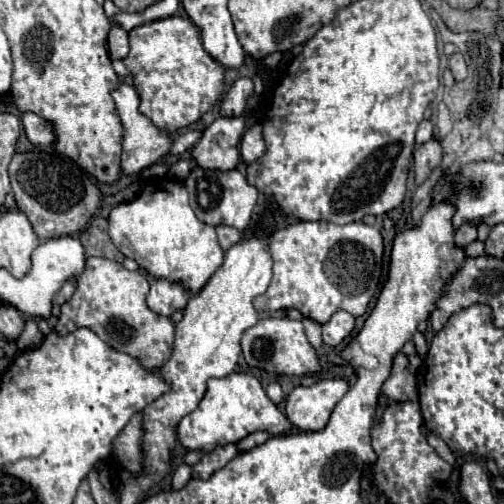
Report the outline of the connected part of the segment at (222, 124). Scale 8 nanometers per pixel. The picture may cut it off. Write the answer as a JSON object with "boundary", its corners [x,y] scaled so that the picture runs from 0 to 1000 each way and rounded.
{"boundary":[[[435,232],[407,260],[395,284],[379,296],[395,331],[458,339],[474,323],[474,284],[486,264],[482,232]]]}

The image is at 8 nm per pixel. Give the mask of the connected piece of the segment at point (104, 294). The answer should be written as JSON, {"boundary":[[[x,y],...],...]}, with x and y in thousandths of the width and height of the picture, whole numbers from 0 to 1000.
{"boundary":[[[177,510],[169,538],[153,554],[153,573],[109,641],[113,665],[137,665],[157,649],[181,653],[228,696],[264,704],[288,732],[315,732],[339,700],[347,641],[335,629],[304,621],[288,601],[292,550],[276,538],[252,538],[240,522],[208,510]]]}

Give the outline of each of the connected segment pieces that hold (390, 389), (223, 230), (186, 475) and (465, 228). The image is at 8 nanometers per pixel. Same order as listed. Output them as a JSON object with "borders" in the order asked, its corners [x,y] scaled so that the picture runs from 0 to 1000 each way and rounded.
{"borders":[[[[800,700],[784,704],[776,744],[760,760],[756,780],[776,796],[827,796],[827,752],[812,736],[812,716]]],[[[450,446],[431,450],[431,470],[435,470],[435,486],[442,498],[450,498],[454,490],[462,490],[478,478],[478,462],[466,450],[450,450]]],[[[371,919],[355,923],[347,931],[347,938],[343,938],[343,970],[359,970],[379,950],[379,938],[383,938],[383,927],[379,923],[371,923]]],[[[931,442],[915,446],[907,458],[903,458],[903,486],[907,490],[927,490],[931,482],[938,482],[946,474],[946,454]]]]}

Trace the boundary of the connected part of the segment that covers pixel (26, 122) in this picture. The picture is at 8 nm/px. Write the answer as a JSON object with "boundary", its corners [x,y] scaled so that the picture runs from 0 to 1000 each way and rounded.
{"boundary":[[[46,224],[42,240],[46,240],[50,268],[65,288],[101,288],[105,284],[105,256],[81,232],[73,232],[69,224]]]}

